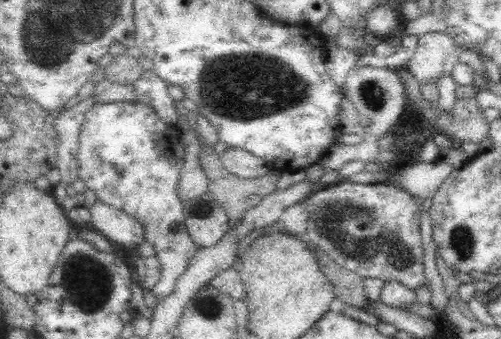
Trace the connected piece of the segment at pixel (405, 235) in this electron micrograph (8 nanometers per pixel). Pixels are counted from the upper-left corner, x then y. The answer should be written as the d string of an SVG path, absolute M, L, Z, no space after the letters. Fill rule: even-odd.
M341 180L333 185L324 186L314 191L305 202L305 206L309 210L311 217L307 220L307 230L305 238L307 242L311 243L316 247L316 251L324 252L327 256L330 256L341 268L350 270L358 274L362 279L366 280L369 278L380 279L383 283L386 282L400 282L406 288L416 292L418 287L428 287L430 289L430 283L425 276L425 265L424 265L424 249L421 238L420 230L420 208L414 203L412 195L407 193L403 188L392 187L386 183L376 184L356 184L354 182L346 182Z

